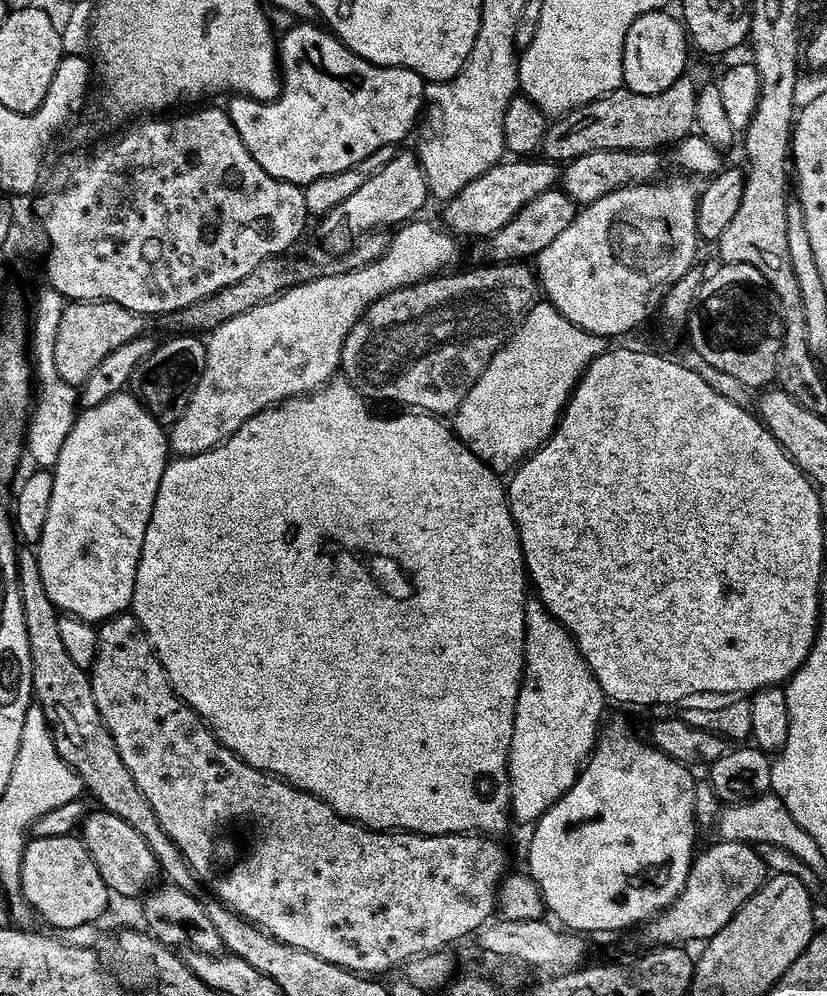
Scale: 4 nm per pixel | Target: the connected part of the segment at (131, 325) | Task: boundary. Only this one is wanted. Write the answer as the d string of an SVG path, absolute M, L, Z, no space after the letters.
M73 300L65 303L58 323L57 338L54 343L54 363L58 375L63 381L75 386L82 385L86 378L90 378L90 373L110 354L113 350L118 350L122 342L130 342L134 338L145 335L146 318L134 310L126 310L126 306L118 306L118 302L106 302L105 300Z

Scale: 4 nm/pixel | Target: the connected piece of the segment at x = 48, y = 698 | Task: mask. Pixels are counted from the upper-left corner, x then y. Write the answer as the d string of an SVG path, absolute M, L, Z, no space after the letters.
M24 546L17 551L16 577L22 598L22 622L26 622L26 642L30 642L34 700L44 712L58 754L68 763L69 769L76 773L77 780L86 792L100 803L97 805L103 811L122 818L122 822L130 822L130 826L134 826L134 830L146 838L146 846L150 846L159 871L163 875L165 872L169 876L167 879L181 890L195 893L198 881L192 874L192 867L174 846L166 830L162 830L154 810L150 810L150 802L146 802L142 790L138 790L138 782L130 778L126 762L118 758L118 746L114 746L114 738L110 738L110 730L106 730L102 714L98 714L98 706L94 706L89 673L78 667L70 654L66 654L66 646L58 631L61 613L54 602L50 602L50 594L46 594L42 570L38 570L38 558L31 547Z

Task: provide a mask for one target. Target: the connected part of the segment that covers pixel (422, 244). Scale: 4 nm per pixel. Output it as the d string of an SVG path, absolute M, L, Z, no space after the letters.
M413 218L403 226L397 227L396 236L394 232L389 239L388 249L366 266L349 272L316 276L305 284L286 288L273 300L262 302L246 310L246 314L238 314L238 318L230 318L230 322L222 322L218 327L211 329L206 340L206 366L198 382L188 393L186 403L179 409L180 417L173 422L172 432L170 428L167 433L169 449L177 457L210 452L231 438L238 426L242 426L242 422L246 422L254 414L271 409L272 405L280 404L284 400L291 400L293 396L306 396L333 379L340 367L342 346L350 330L354 330L364 311L376 299L453 267L451 264L460 252L459 246L456 245L457 237L439 223L431 224L428 220L420 219L424 218Z

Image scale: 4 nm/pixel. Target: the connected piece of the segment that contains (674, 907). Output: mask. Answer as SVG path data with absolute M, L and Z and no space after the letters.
M717 839L716 844L695 853L686 882L669 908L657 912L643 925L644 936L652 946L680 946L684 940L706 942L749 898L759 890L766 879L764 860L750 844L739 844L733 840Z

